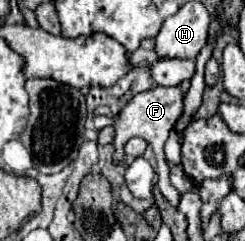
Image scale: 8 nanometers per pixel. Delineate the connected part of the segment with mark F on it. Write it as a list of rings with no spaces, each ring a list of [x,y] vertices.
[[[155,86],[151,90],[145,90],[145,92],[139,92],[117,116],[117,124],[115,124],[115,160],[123,160],[123,152],[121,148],[125,146],[125,140],[133,138],[133,136],[139,136],[143,140],[159,140],[159,154],[163,152],[163,144],[169,136],[169,130],[175,126],[175,122],[179,120],[179,116],[183,114],[183,92],[179,86]]]

